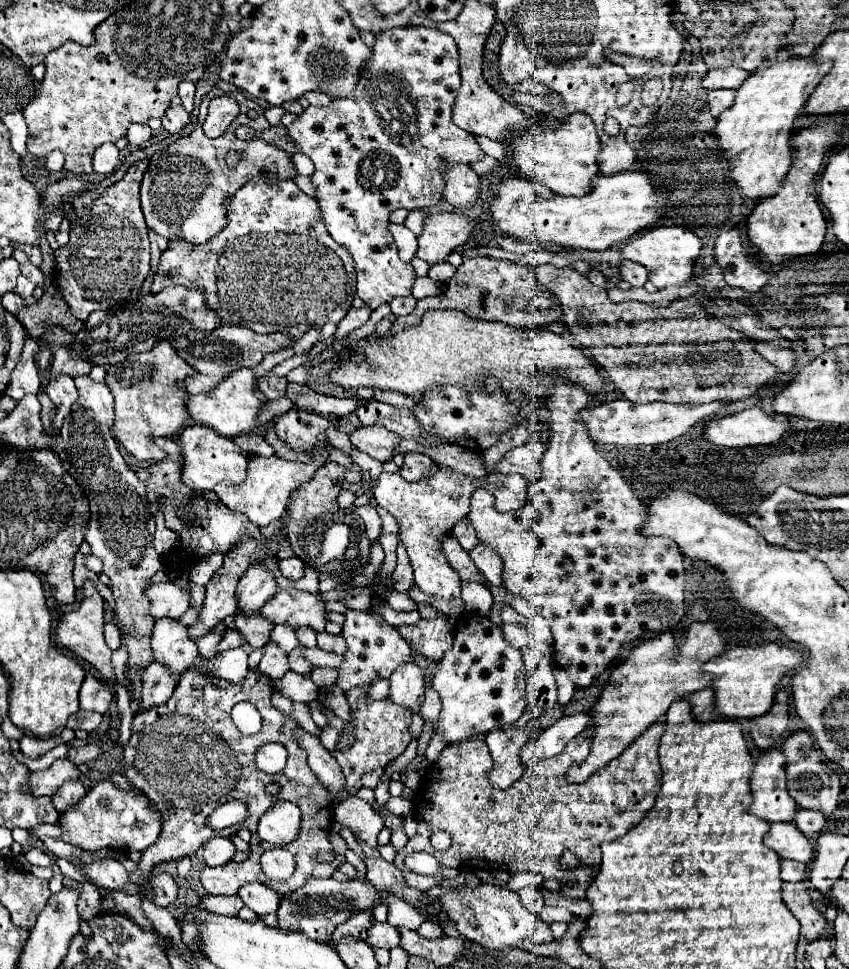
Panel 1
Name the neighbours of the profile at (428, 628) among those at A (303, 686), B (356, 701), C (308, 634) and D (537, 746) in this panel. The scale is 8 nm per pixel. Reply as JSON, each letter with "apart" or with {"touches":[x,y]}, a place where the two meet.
{"A":"apart","B":"apart","C":"apart","D":"apart"}

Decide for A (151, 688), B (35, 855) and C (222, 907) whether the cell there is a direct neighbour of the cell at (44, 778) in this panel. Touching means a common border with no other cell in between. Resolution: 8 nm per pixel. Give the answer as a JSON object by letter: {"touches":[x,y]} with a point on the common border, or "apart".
{"A":"apart","B":"apart","C":"apart"}

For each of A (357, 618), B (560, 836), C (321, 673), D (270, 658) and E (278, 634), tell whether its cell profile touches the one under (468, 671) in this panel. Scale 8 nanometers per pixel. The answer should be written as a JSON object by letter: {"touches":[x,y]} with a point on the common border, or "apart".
{"A":"apart","B":{"touches":[463,740]},"C":"apart","D":"apart","E":"apart"}

